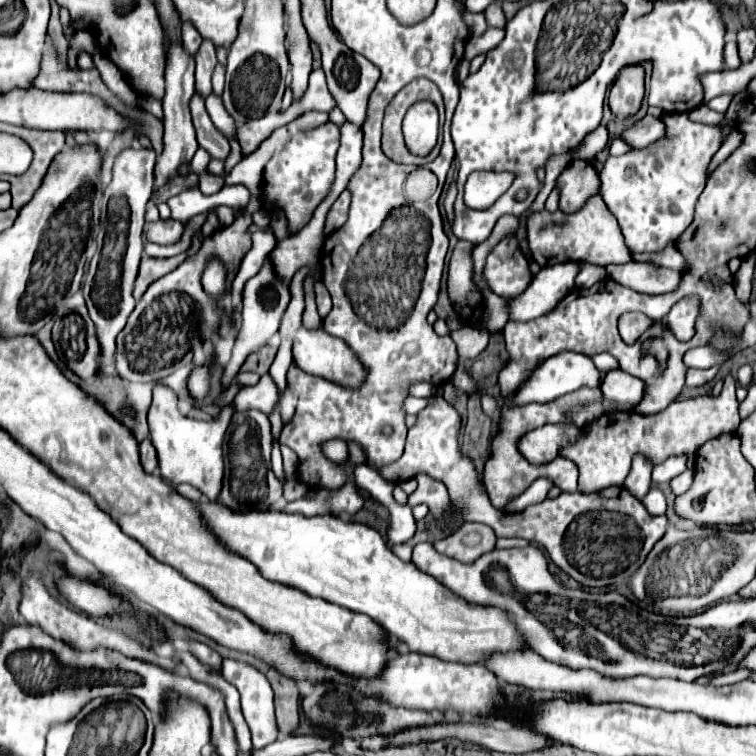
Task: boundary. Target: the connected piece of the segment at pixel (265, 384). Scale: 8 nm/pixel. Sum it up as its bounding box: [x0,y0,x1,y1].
[234,374,278,414]

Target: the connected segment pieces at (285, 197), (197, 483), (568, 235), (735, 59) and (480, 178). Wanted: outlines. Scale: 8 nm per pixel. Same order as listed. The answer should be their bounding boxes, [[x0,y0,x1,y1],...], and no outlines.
[[264,122,338,232],[148,384,234,500],[528,196,630,266],[724,34,740,68],[464,172,515,208]]

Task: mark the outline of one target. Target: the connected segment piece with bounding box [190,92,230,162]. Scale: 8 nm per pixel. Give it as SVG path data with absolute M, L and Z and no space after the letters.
M194 92L190 100L190 112L192 112L192 122L196 128L198 144L204 150L208 150L212 158L218 158L224 162L230 154L230 142L210 122L210 116L206 114L206 108L204 108L204 98L198 92Z

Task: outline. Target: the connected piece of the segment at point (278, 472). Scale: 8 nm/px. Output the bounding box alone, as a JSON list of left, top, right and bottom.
[271,440,287,481]

